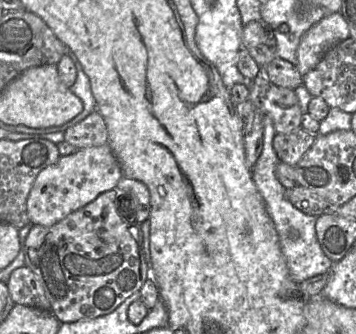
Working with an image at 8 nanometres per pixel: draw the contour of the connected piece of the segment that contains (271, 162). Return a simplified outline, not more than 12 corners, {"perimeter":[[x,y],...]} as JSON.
{"perimeter":[[263,118],[252,177],[296,283],[326,274],[317,217],[297,209],[276,177],[276,131]]}

